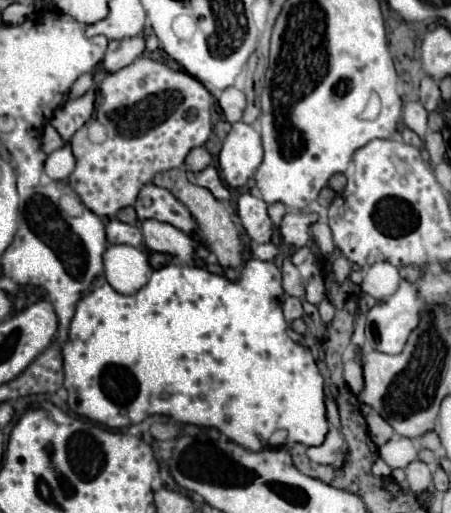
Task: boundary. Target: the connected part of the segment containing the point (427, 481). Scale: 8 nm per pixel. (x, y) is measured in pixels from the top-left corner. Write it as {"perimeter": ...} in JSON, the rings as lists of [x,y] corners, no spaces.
{"perimeter":[[[413,461],[405,467],[407,473],[407,487],[415,497],[423,497],[425,489],[431,489],[431,471],[425,463]]]}

